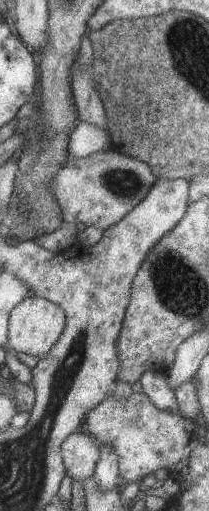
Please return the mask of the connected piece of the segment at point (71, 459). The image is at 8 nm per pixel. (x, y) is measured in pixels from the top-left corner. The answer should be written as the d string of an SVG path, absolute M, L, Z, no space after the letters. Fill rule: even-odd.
M74 432L63 443L63 460L73 481L83 481L95 475L101 445L91 434Z

